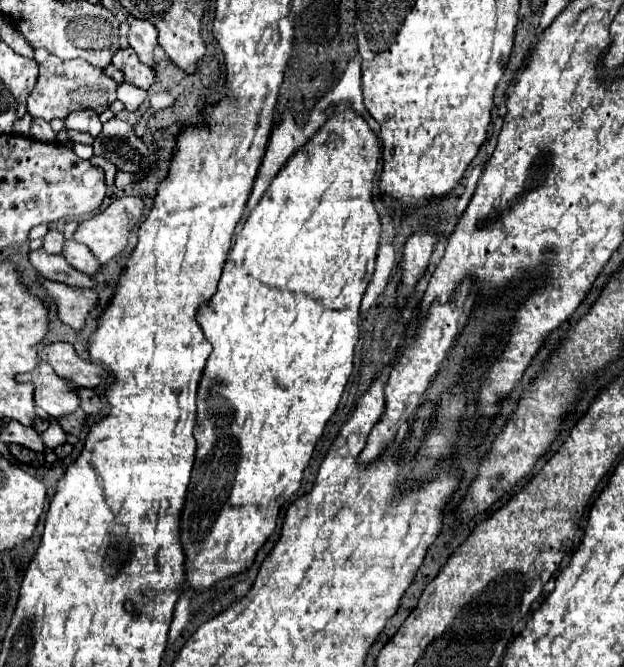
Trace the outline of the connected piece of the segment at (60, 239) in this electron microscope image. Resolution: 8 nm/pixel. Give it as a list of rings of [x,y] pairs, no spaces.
[[[49,230],[49,234],[43,238],[43,248],[49,252],[49,254],[61,254],[63,252],[63,242],[65,242],[65,236],[59,232],[59,230]]]

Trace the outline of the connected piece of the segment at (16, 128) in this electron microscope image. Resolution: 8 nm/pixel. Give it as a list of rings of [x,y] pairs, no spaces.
[[[27,113],[25,114],[25,116],[23,116],[23,118],[19,118],[19,120],[16,120],[13,125],[13,134],[23,137],[28,136],[32,119],[33,117]]]

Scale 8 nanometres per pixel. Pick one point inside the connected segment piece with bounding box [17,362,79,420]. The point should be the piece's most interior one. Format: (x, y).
(57, 396)

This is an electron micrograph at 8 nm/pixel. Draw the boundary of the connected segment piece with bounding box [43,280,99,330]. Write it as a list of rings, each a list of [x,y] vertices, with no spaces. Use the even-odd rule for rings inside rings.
[[[45,280],[43,286],[45,286],[45,292],[53,296],[61,322],[71,326],[73,330],[81,330],[85,326],[87,316],[99,306],[99,296],[95,290],[75,288],[75,286],[67,286],[51,280]]]

